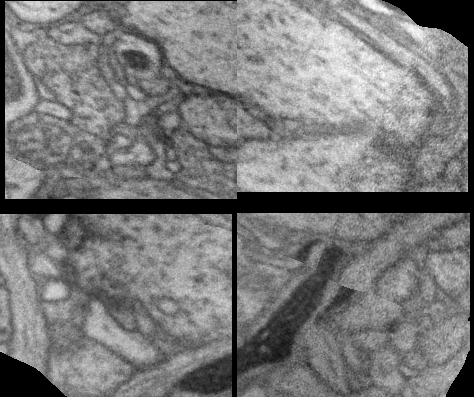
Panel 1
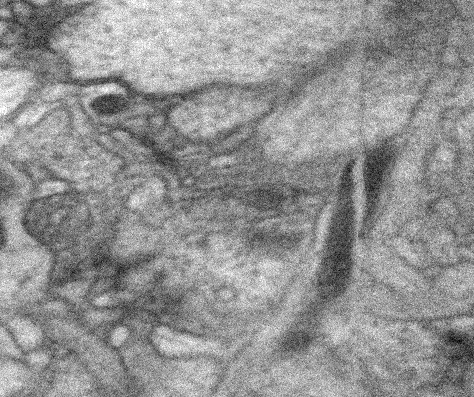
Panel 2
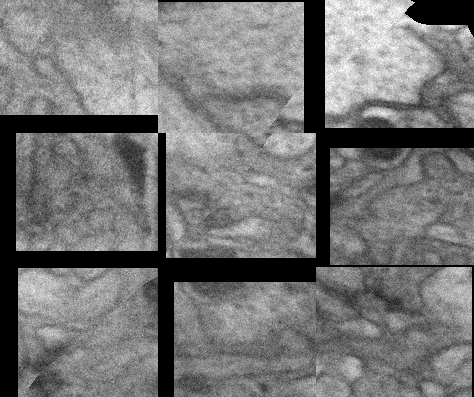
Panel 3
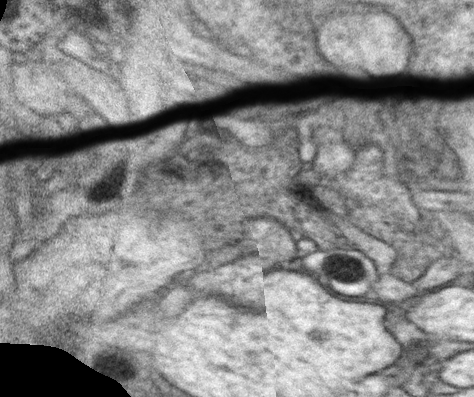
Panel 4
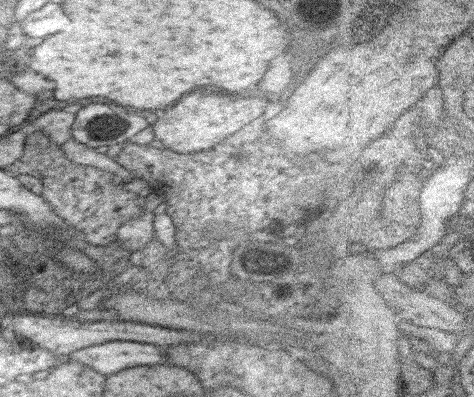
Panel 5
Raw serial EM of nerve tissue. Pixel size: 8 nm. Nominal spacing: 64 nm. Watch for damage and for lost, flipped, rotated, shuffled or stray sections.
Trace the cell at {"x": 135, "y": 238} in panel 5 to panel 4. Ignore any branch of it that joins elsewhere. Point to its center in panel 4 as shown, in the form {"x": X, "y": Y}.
{"x": 332, "y": 158}

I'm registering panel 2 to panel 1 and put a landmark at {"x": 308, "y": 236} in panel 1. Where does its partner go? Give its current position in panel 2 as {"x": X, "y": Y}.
{"x": 342, "y": 163}

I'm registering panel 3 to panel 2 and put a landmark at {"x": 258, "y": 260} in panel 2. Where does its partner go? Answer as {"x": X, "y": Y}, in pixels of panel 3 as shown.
{"x": 234, "y": 303}

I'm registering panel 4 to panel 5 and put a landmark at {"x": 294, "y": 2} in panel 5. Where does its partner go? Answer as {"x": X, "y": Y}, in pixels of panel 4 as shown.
{"x": 136, "y": 376}

